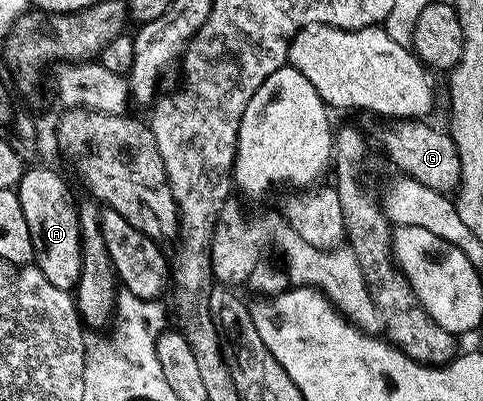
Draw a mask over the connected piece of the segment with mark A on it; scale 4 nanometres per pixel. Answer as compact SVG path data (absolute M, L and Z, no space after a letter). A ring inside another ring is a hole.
M38 166L35 170L27 169L18 181L16 193L20 200L20 208L24 208L24 218L28 220L28 232L32 236L34 262L44 272L44 277L56 288L73 291L78 285L78 277L82 271L82 237L80 236L80 220L78 219L79 203L74 202L74 194L70 186L54 170L45 170Z

